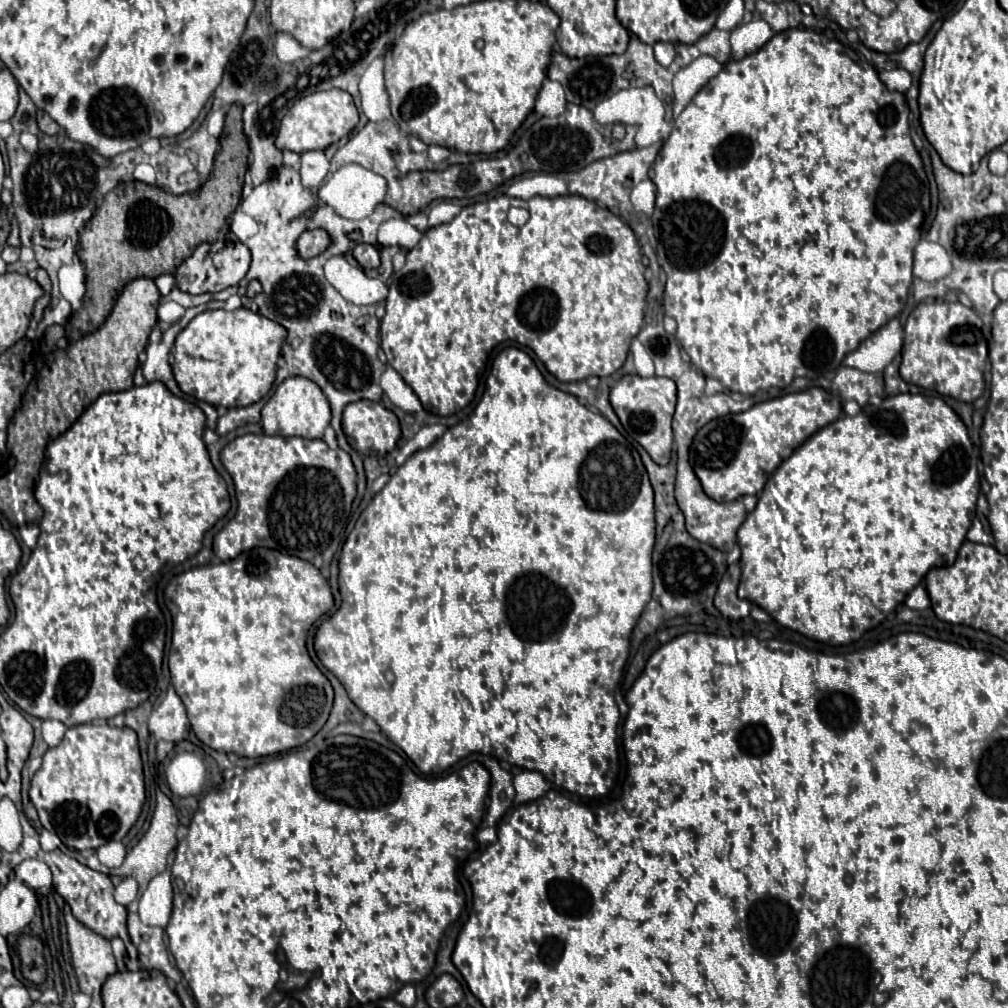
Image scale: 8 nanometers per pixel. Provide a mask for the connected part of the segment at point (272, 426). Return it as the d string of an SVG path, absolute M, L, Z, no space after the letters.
M302 376L286 378L262 408L264 432L272 436L302 436L314 440L324 436L328 424L330 424L330 404L324 392L318 388L318 384Z

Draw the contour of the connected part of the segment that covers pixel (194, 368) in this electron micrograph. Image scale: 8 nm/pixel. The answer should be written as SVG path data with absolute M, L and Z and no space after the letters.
M240 308L236 312L228 310L206 310L190 320L190 324L178 334L174 344L174 376L180 384L182 392L194 396L196 400L204 400L212 406L250 406L264 398L276 378L276 362L280 358L282 342L286 340L286 328L278 322L252 312L248 308Z

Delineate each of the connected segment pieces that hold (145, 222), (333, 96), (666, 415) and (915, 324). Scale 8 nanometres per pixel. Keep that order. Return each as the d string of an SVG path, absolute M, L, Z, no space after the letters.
M234 104L226 112L226 124L220 136L220 150L216 152L214 172L208 182L192 196L166 194L156 186L148 186L136 180L122 182L104 196L104 202L94 212L92 220L84 226L98 230L84 230L76 250L86 268L84 308L88 310L90 322L96 328L102 326L102 322L108 318L116 304L114 296L118 296L128 282L136 278L158 278L162 274L170 274L184 258L190 256L188 252L198 246L198 220L204 220L204 228L200 228L200 232L204 232L204 242L214 242L216 232L220 240L228 234L230 216L240 204L240 196L234 196L230 188L236 188L236 192L242 194L248 154L250 148L242 132L242 106Z
M336 88L326 90L326 92L314 92L310 96L300 98L286 112L280 124L276 146L280 150L292 150L298 154L308 152L308 150L326 150L330 144L348 136L356 124L358 124L358 110L348 92L336 90Z
M624 376L610 392L610 402L624 430L644 446L656 464L668 464L672 456L672 414L676 408L676 384L670 378Z
M920 302L910 312L904 332L900 374L908 384L936 390L962 402L974 402L984 394L988 328L972 308L960 302Z

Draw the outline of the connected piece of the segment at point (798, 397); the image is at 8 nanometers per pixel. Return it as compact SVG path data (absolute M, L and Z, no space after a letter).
M810 388L782 398L754 404L740 414L708 422L696 434L690 448L690 464L702 482L704 492L716 502L736 500L746 494L760 494L772 472L814 432L842 416L842 400L824 390Z

